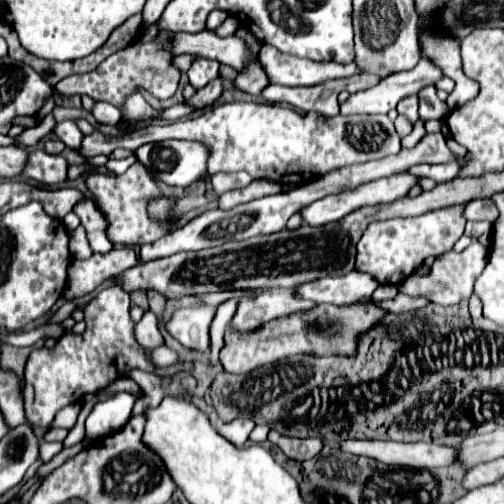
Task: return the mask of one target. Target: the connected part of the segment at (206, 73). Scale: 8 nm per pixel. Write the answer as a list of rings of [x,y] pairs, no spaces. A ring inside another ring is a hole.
[[[196,59],[192,63],[192,67],[188,69],[188,79],[190,79],[190,85],[194,89],[202,89],[204,85],[208,85],[210,81],[214,81],[218,77],[218,69],[220,69],[220,63],[216,61],[210,61],[210,59]]]

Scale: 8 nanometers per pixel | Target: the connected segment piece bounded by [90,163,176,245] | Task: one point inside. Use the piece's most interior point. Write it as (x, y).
(122, 198)

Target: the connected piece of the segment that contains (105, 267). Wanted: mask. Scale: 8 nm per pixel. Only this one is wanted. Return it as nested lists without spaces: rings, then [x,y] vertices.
[[[116,247],[104,255],[96,253],[86,261],[72,261],[68,271],[68,283],[64,297],[68,301],[84,297],[92,293],[96,287],[100,287],[104,281],[112,279],[114,275],[126,271],[128,267],[134,267],[136,255],[132,247]]]

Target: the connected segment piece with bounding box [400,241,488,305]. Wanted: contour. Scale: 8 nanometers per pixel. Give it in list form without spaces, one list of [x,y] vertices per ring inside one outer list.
[[[472,241],[472,245],[466,247],[462,253],[450,251],[436,257],[428,275],[416,275],[416,273],[410,275],[400,285],[400,293],[406,293],[410,297],[424,297],[430,303],[438,303],[438,305],[456,305],[472,295],[472,285],[476,277],[482,273],[482,269],[486,267],[486,259],[488,259],[488,251],[478,241]]]

